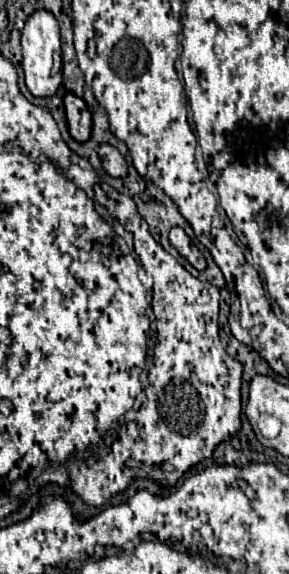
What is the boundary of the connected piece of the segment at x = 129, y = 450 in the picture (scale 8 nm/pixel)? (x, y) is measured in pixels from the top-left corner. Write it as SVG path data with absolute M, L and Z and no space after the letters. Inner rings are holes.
M102 197L100 201L106 203L108 213L114 219L118 219L126 227L126 231L134 235L134 251L142 261L142 265L146 267L146 271L154 277L152 311L156 315L154 327L158 335L158 347L152 347L150 351L152 365L148 369L148 379L150 379L150 387L146 389L148 399L138 409L136 419L124 423L118 429L116 441L108 447L106 455L88 457L84 463L76 459L68 467L68 473L74 481L74 493L88 507L98 507L104 501L108 501L112 495L126 491L132 479L152 479L162 487L172 487L190 467L198 465L204 459L210 459L214 449L222 441L234 437L240 431L238 419L240 419L240 385L242 385L242 365L224 351L218 337L218 301L220 301L218 289L210 283L192 277L170 253L162 249L160 243L154 241L154 237L148 231L148 223L138 215L138 209L132 201L130 207L106 197ZM130 459L146 467L124 467Z

